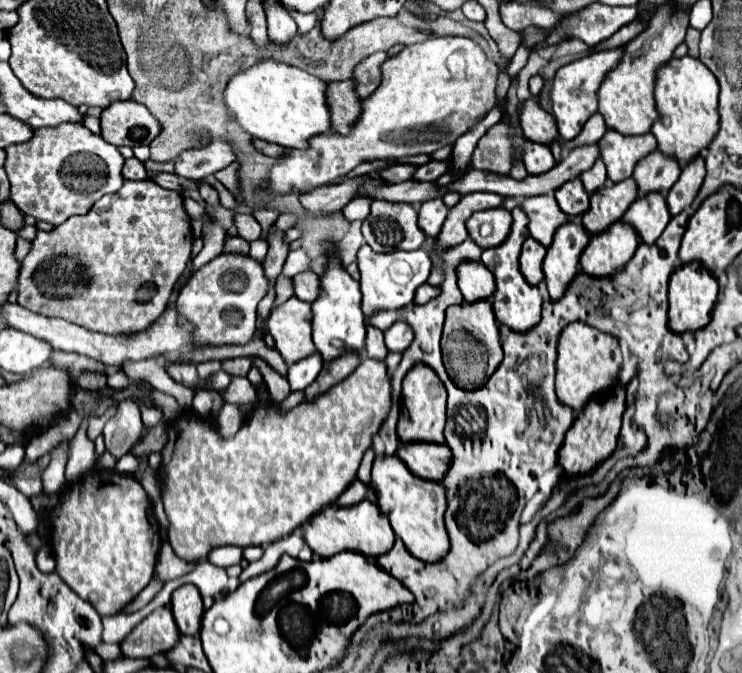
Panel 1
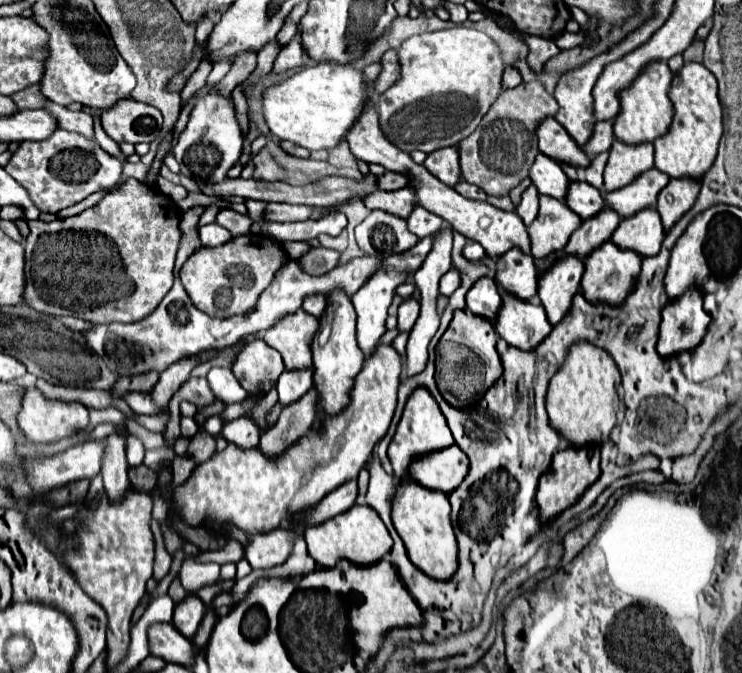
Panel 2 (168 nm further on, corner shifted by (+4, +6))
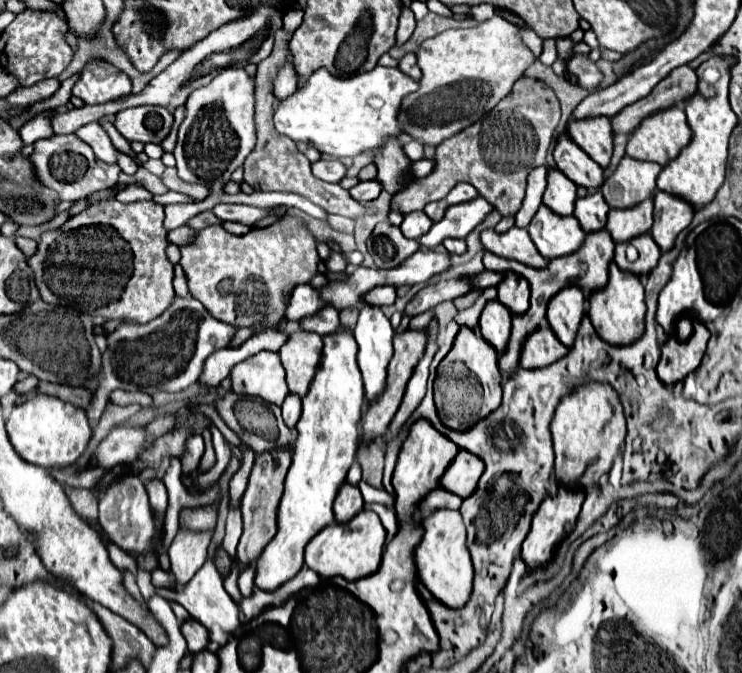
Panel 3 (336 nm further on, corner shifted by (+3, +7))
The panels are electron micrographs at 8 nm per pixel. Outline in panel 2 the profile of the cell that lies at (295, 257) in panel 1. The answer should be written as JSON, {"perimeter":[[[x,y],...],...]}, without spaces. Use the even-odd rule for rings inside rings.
{"perimeter":[[[312,248],[298,260],[298,264],[304,268],[304,272],[308,272],[312,276],[320,276],[320,274],[326,274],[328,270],[336,268],[338,260],[340,260],[340,252],[336,252],[336,250]]]}

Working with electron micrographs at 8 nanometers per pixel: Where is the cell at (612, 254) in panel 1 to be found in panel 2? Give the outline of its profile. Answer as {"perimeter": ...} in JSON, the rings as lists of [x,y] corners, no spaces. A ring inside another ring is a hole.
{"perimeter":[[[606,242],[600,248],[596,248],[586,260],[584,260],[584,276],[582,276],[582,294],[590,304],[608,304],[608,306],[618,306],[624,304],[630,292],[634,290],[636,278],[640,274],[642,258],[636,256],[636,252],[620,252],[616,244]]]}

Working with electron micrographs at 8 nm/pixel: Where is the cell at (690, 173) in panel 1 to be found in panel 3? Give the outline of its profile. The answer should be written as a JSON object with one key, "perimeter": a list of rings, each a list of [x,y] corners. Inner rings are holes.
{"perimeter":[[[657,191],[655,195],[655,223],[651,227],[651,235],[655,243],[661,247],[661,251],[669,251],[673,247],[675,237],[691,223],[695,215],[695,209],[685,199]]]}

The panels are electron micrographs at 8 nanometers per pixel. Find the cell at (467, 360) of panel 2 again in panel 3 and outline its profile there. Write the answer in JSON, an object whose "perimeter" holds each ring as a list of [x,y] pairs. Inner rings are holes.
{"perimeter":[[[461,327],[451,351],[437,367],[435,403],[441,421],[451,429],[469,429],[479,419],[487,417],[501,403],[501,371],[497,351],[483,341],[483,337],[469,327]]]}

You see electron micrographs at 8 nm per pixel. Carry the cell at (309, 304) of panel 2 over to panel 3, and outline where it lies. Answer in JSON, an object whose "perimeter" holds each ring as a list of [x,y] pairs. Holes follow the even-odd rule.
{"perimeter":[[[325,305],[317,311],[317,315],[313,315],[313,319],[301,319],[301,327],[307,331],[317,331],[319,335],[335,333],[339,327],[339,311],[333,305]]]}

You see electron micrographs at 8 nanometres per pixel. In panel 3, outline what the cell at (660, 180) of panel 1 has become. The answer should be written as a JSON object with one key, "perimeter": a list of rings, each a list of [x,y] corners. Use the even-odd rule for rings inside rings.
{"perimeter":[[[653,195],[637,207],[625,207],[625,211],[609,211],[609,221],[605,229],[611,233],[613,241],[629,241],[653,227]]]}

